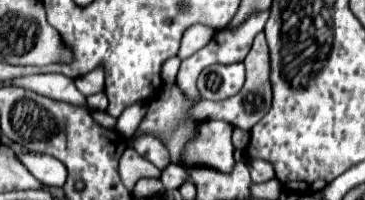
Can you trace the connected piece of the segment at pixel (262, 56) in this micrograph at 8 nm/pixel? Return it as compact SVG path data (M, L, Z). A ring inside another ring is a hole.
M264 33L256 35L250 53L244 59L244 65L246 65L246 83L244 83L244 87L234 97L228 97L224 101L206 101L206 99L202 99L200 105L196 107L196 113L200 113L200 117L204 117L206 121L208 119L222 119L222 121L226 121L234 127L250 131L270 111L270 103L272 103L270 51L268 51L268 43L266 43Z

